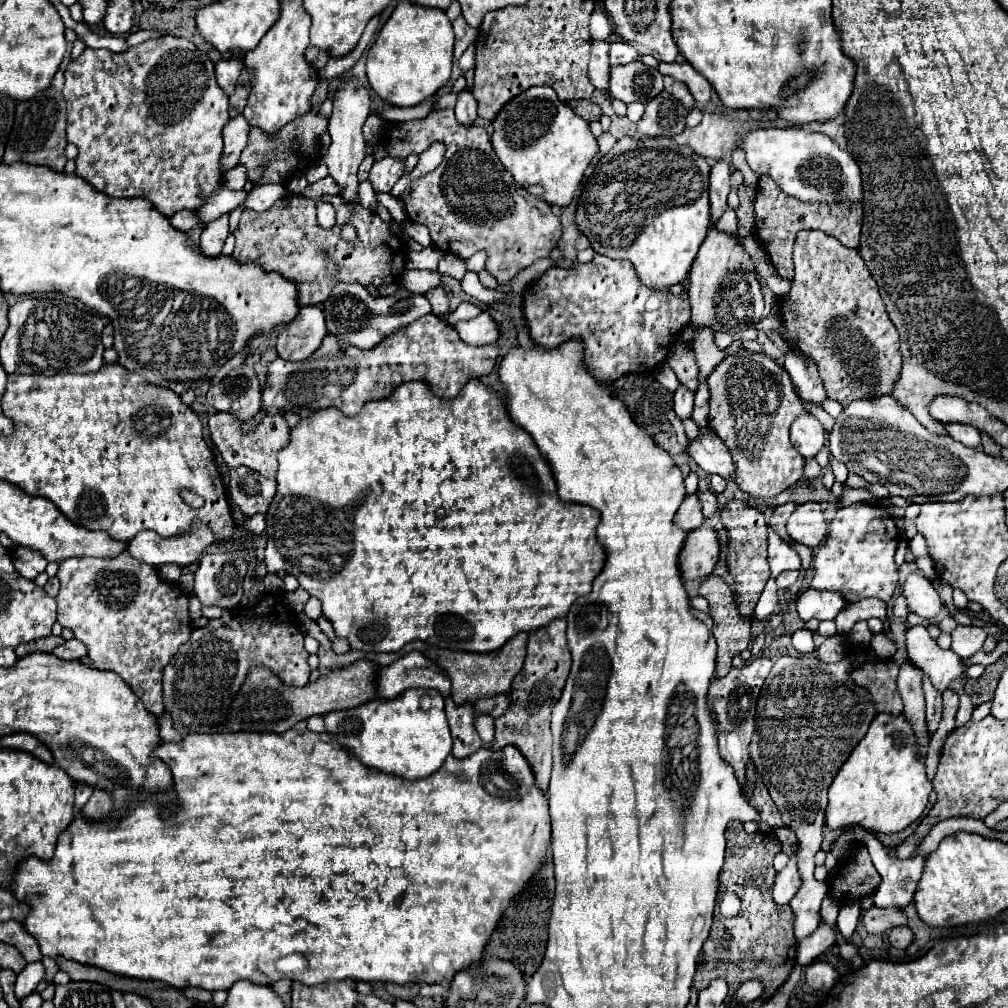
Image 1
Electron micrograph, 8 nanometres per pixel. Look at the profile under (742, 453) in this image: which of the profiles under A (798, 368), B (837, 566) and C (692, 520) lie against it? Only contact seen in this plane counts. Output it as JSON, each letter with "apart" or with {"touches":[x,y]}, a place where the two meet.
{"A":{"touches":[792,381]},"B":"apart","C":"apart"}

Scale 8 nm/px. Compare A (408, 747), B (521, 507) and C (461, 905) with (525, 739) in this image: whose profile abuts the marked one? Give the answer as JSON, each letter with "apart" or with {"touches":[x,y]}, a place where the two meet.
{"A":"apart","B":{"touches":[547,624]},"C":{"touches":[525,758]}}

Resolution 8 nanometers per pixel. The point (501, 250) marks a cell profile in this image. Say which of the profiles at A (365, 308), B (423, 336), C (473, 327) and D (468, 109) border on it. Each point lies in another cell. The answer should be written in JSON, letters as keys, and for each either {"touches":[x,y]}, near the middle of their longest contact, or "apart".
{"A":"apart","B":"apart","C":"apart","D":{"touches":[459,121]}}

